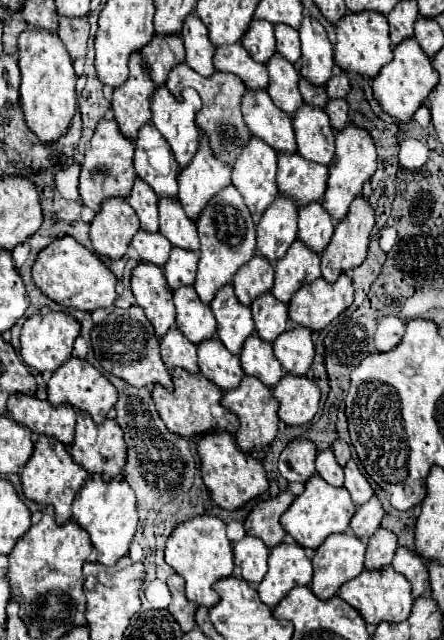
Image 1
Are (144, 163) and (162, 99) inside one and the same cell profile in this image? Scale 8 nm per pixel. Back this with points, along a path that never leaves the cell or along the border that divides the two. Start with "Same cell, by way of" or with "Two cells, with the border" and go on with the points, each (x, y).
Two cells, with the border (151, 122), (171, 146), (171, 151), (173, 151), (175, 161), (179, 164), (180, 170)

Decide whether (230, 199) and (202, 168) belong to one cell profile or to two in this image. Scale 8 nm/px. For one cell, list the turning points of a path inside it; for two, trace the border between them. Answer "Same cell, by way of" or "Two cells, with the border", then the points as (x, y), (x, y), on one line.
Two cells, with the border (195, 223), (199, 220), (206, 204), (209, 204), (210, 200), (213, 200), (213, 197), (218, 195), (218, 192), (230, 187), (232, 184)

